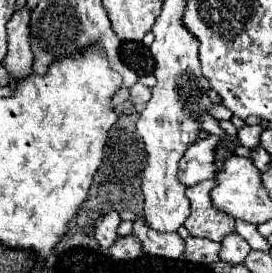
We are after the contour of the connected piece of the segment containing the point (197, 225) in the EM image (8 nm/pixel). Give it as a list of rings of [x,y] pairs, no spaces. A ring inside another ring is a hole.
[[[215,178],[203,180],[187,188],[187,198],[191,202],[191,216],[185,220],[185,228],[189,230],[191,236],[201,236],[221,242],[225,234],[235,230],[235,218],[213,208],[213,202],[209,198],[213,186],[215,186]]]

